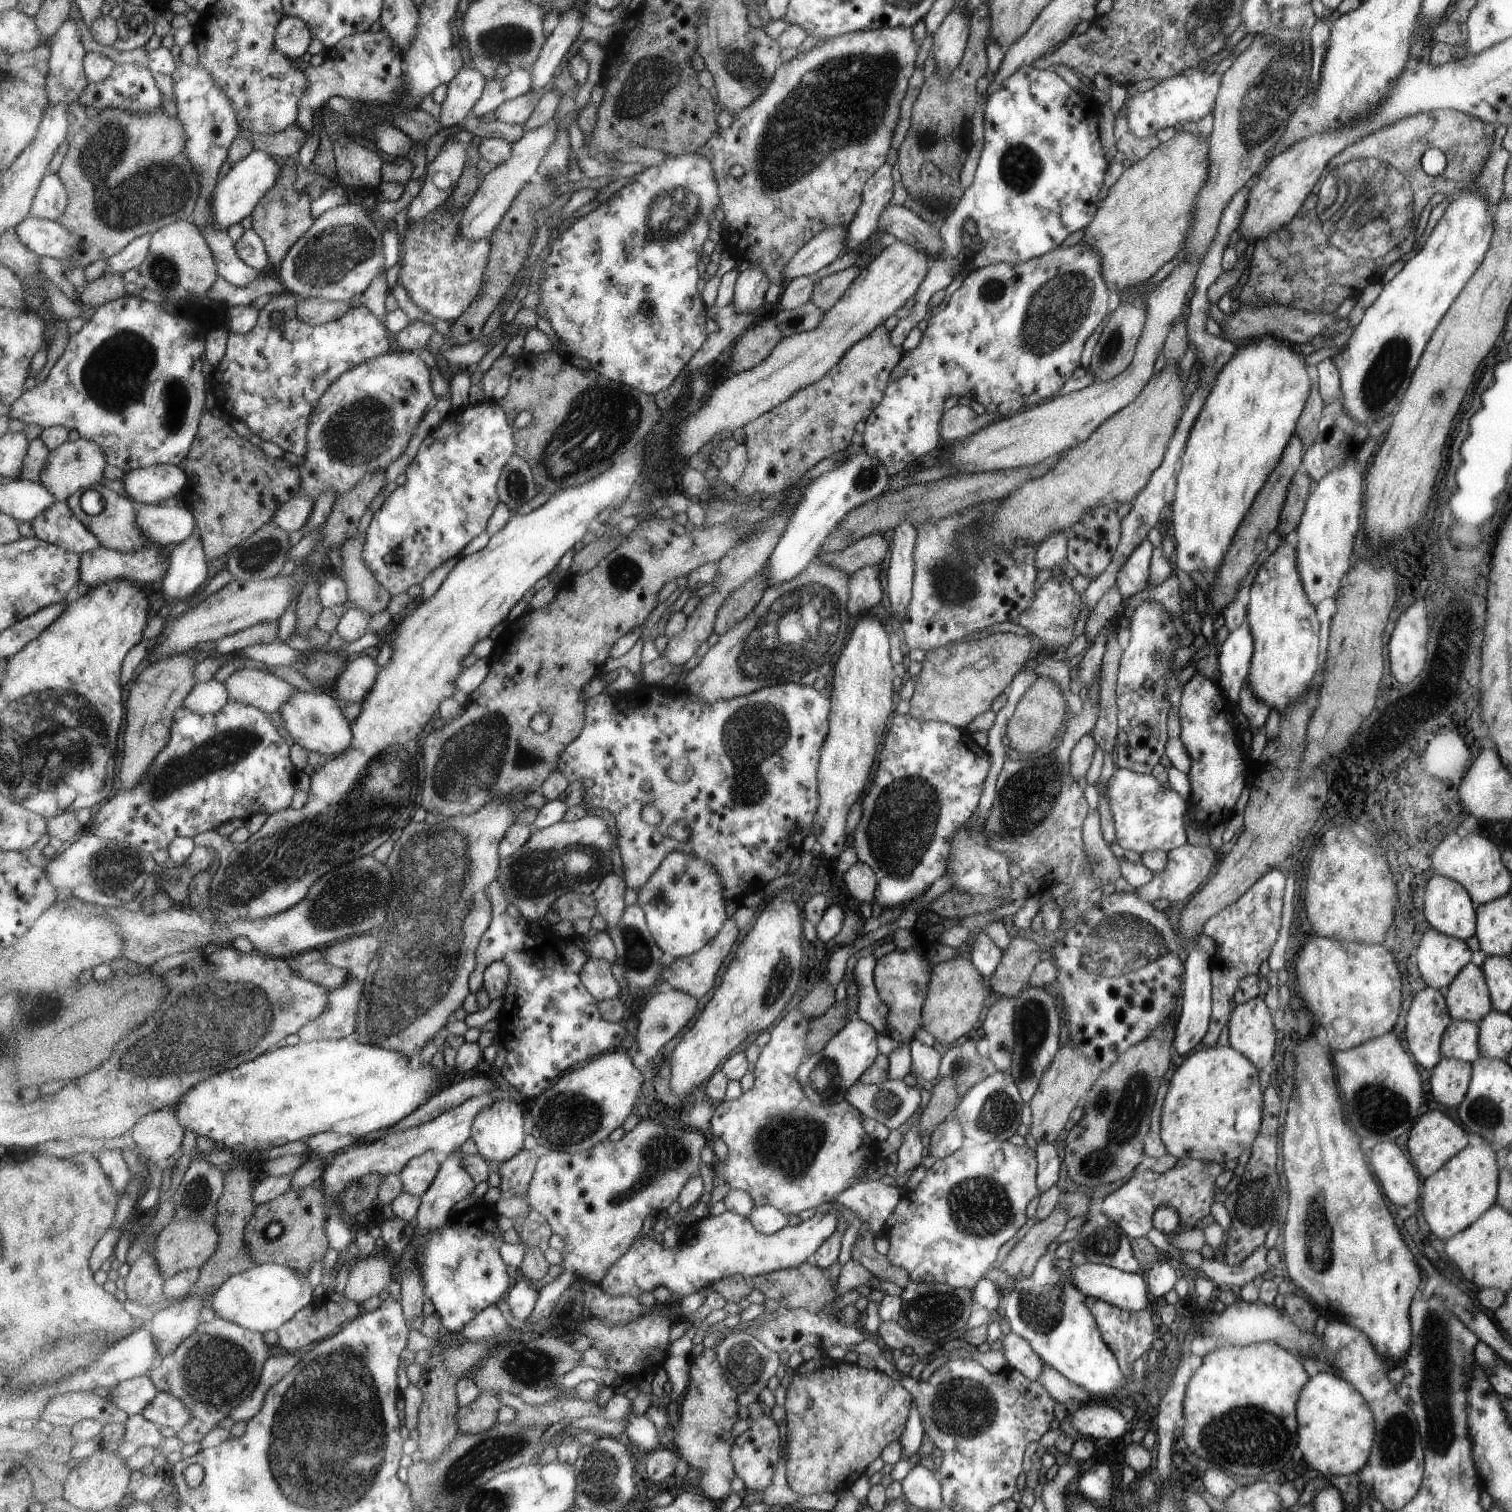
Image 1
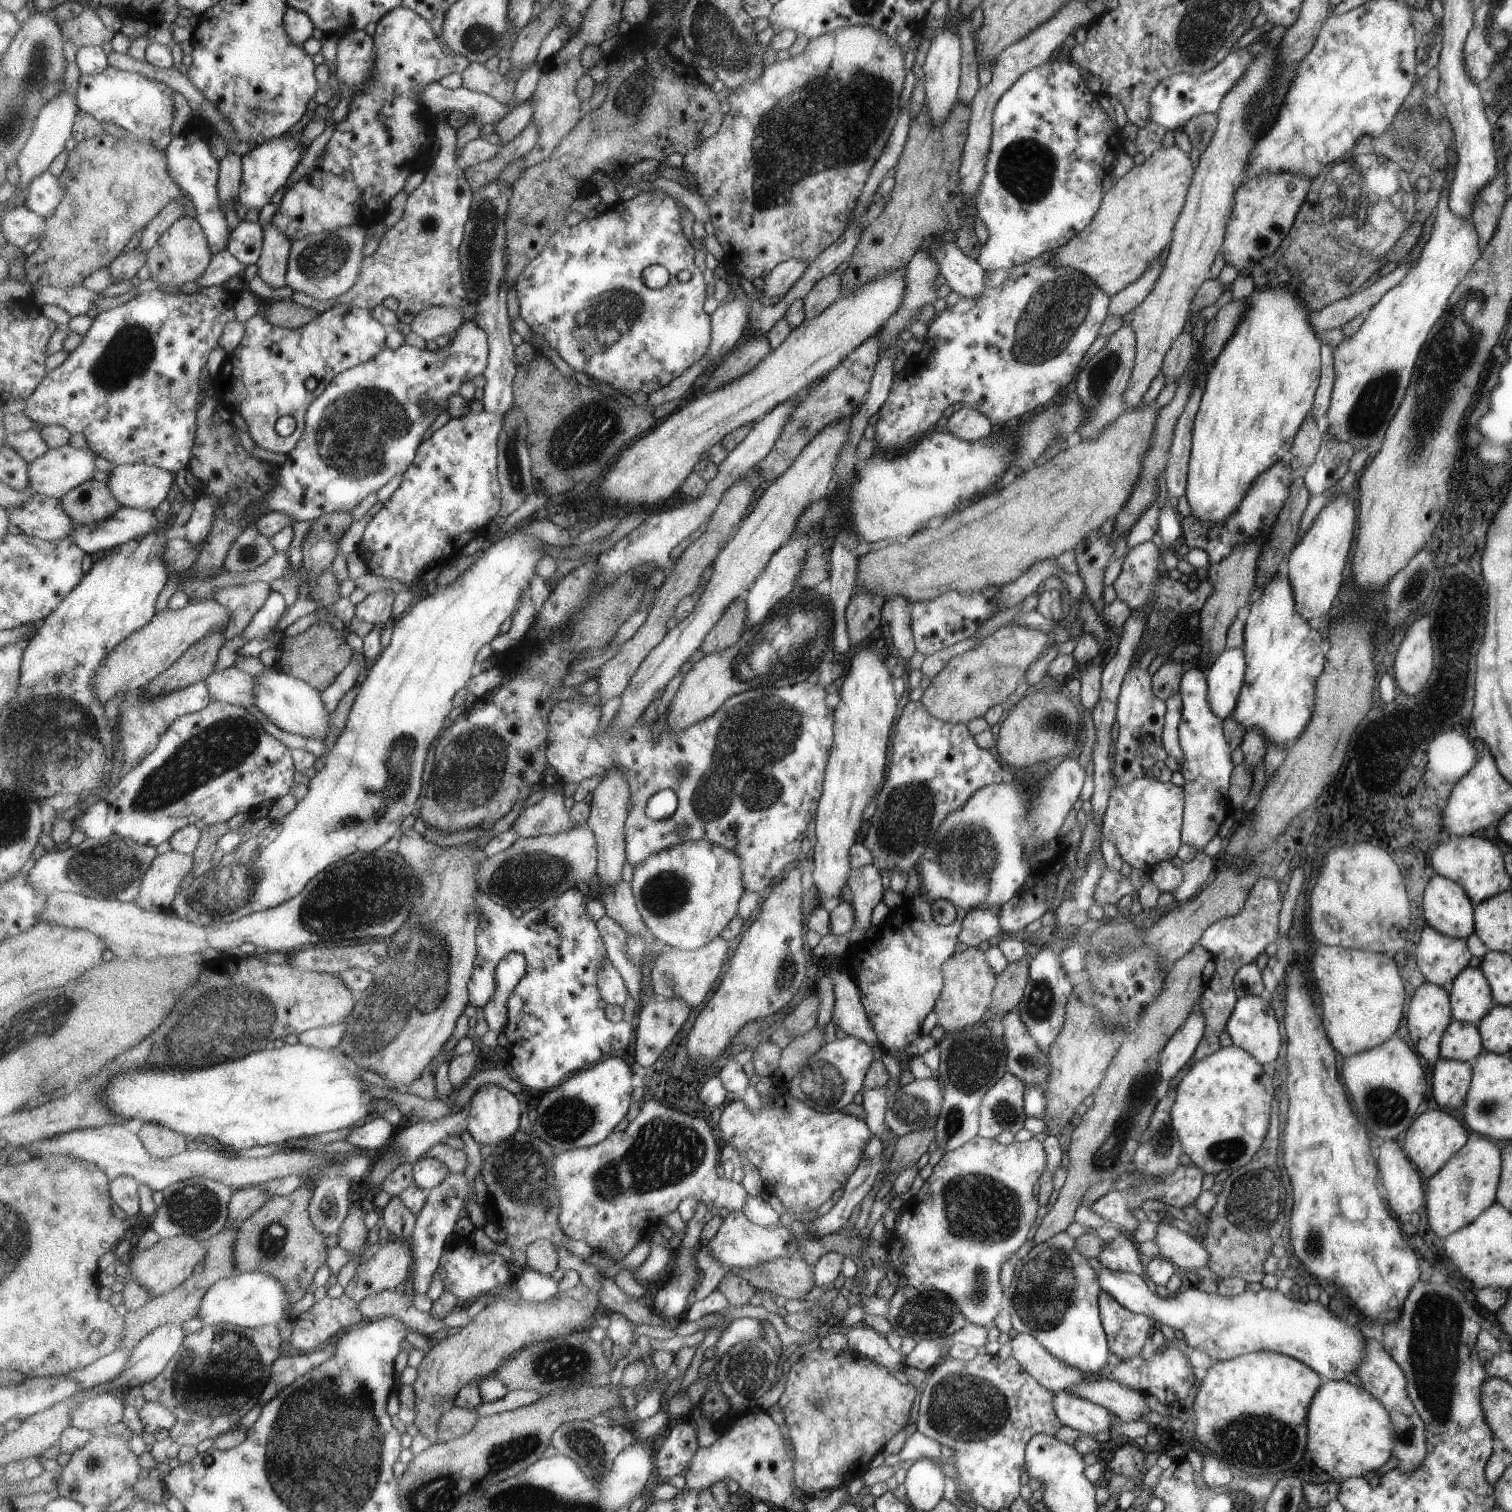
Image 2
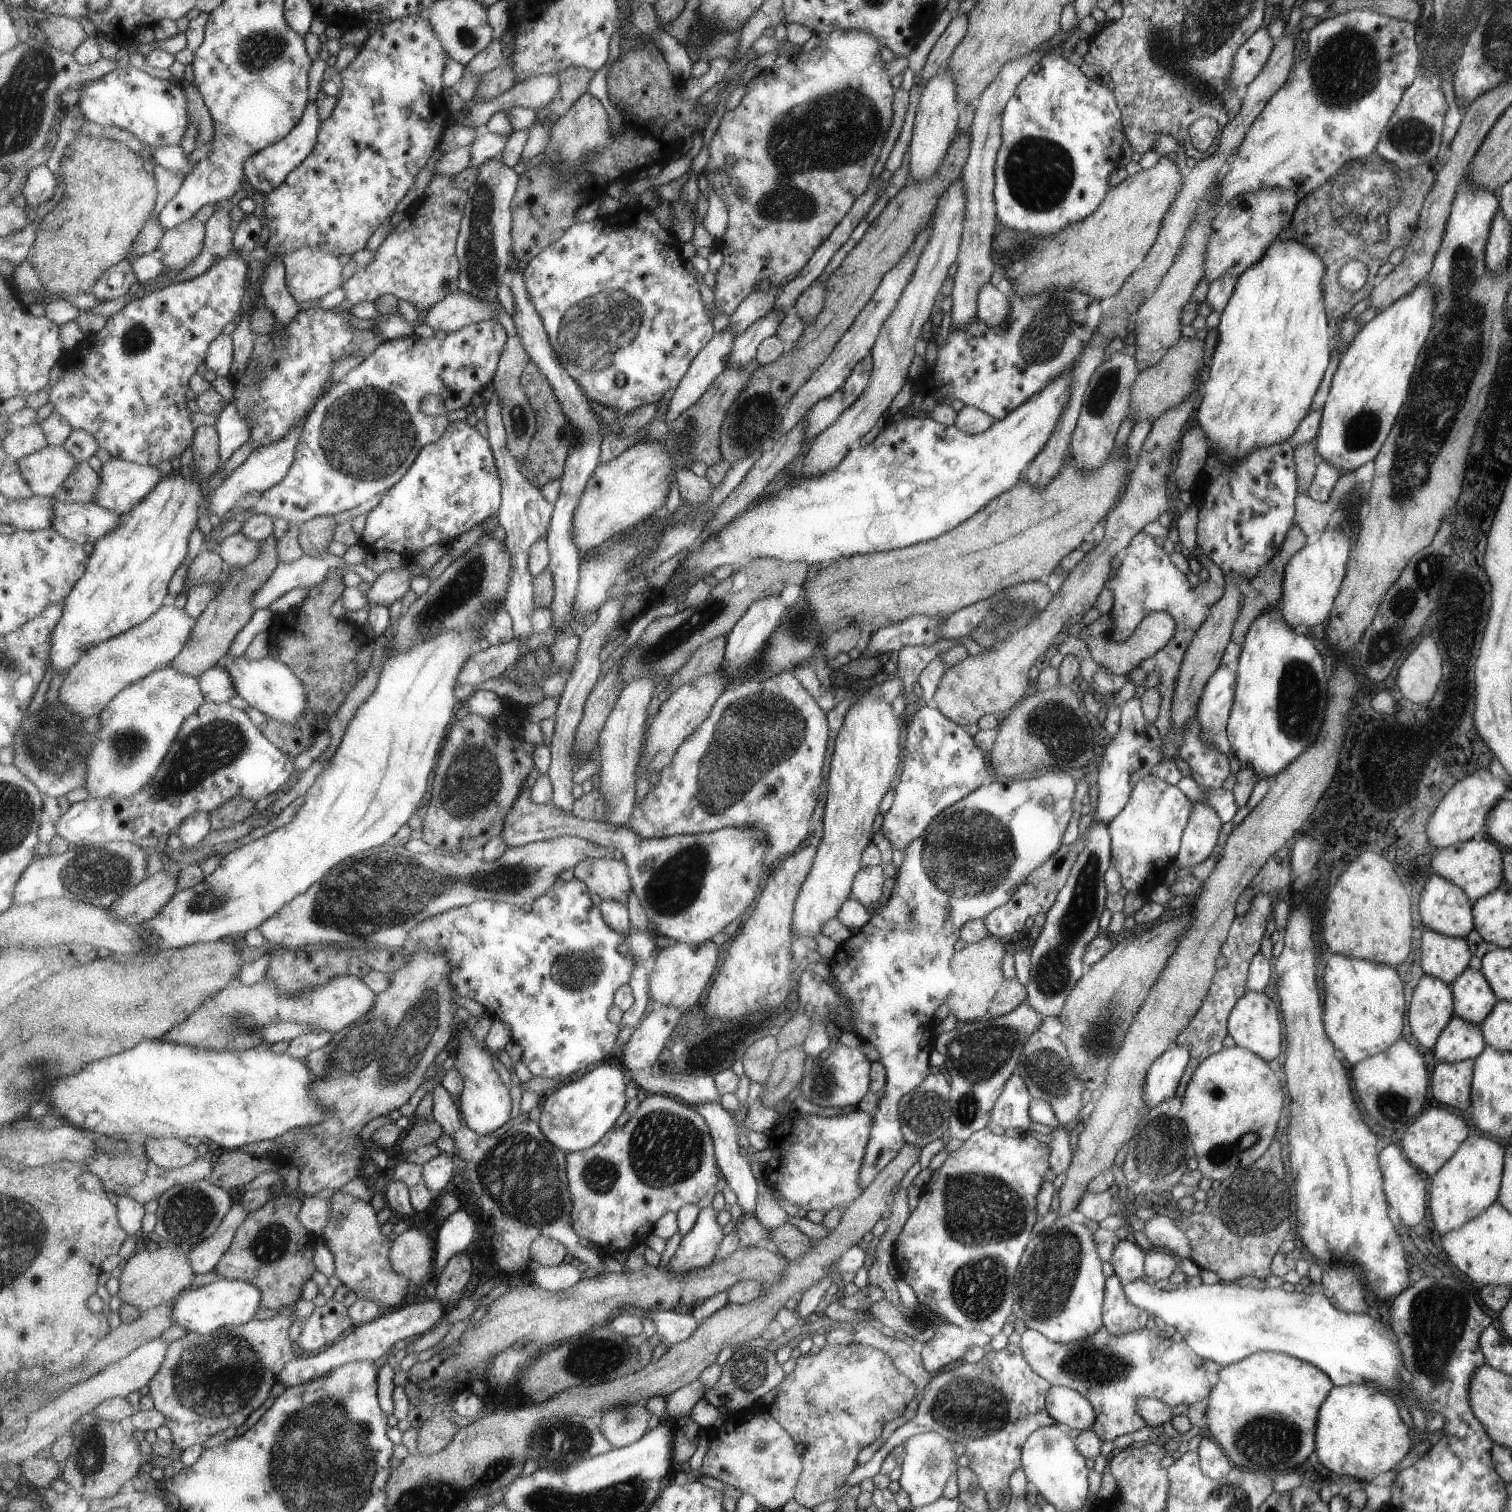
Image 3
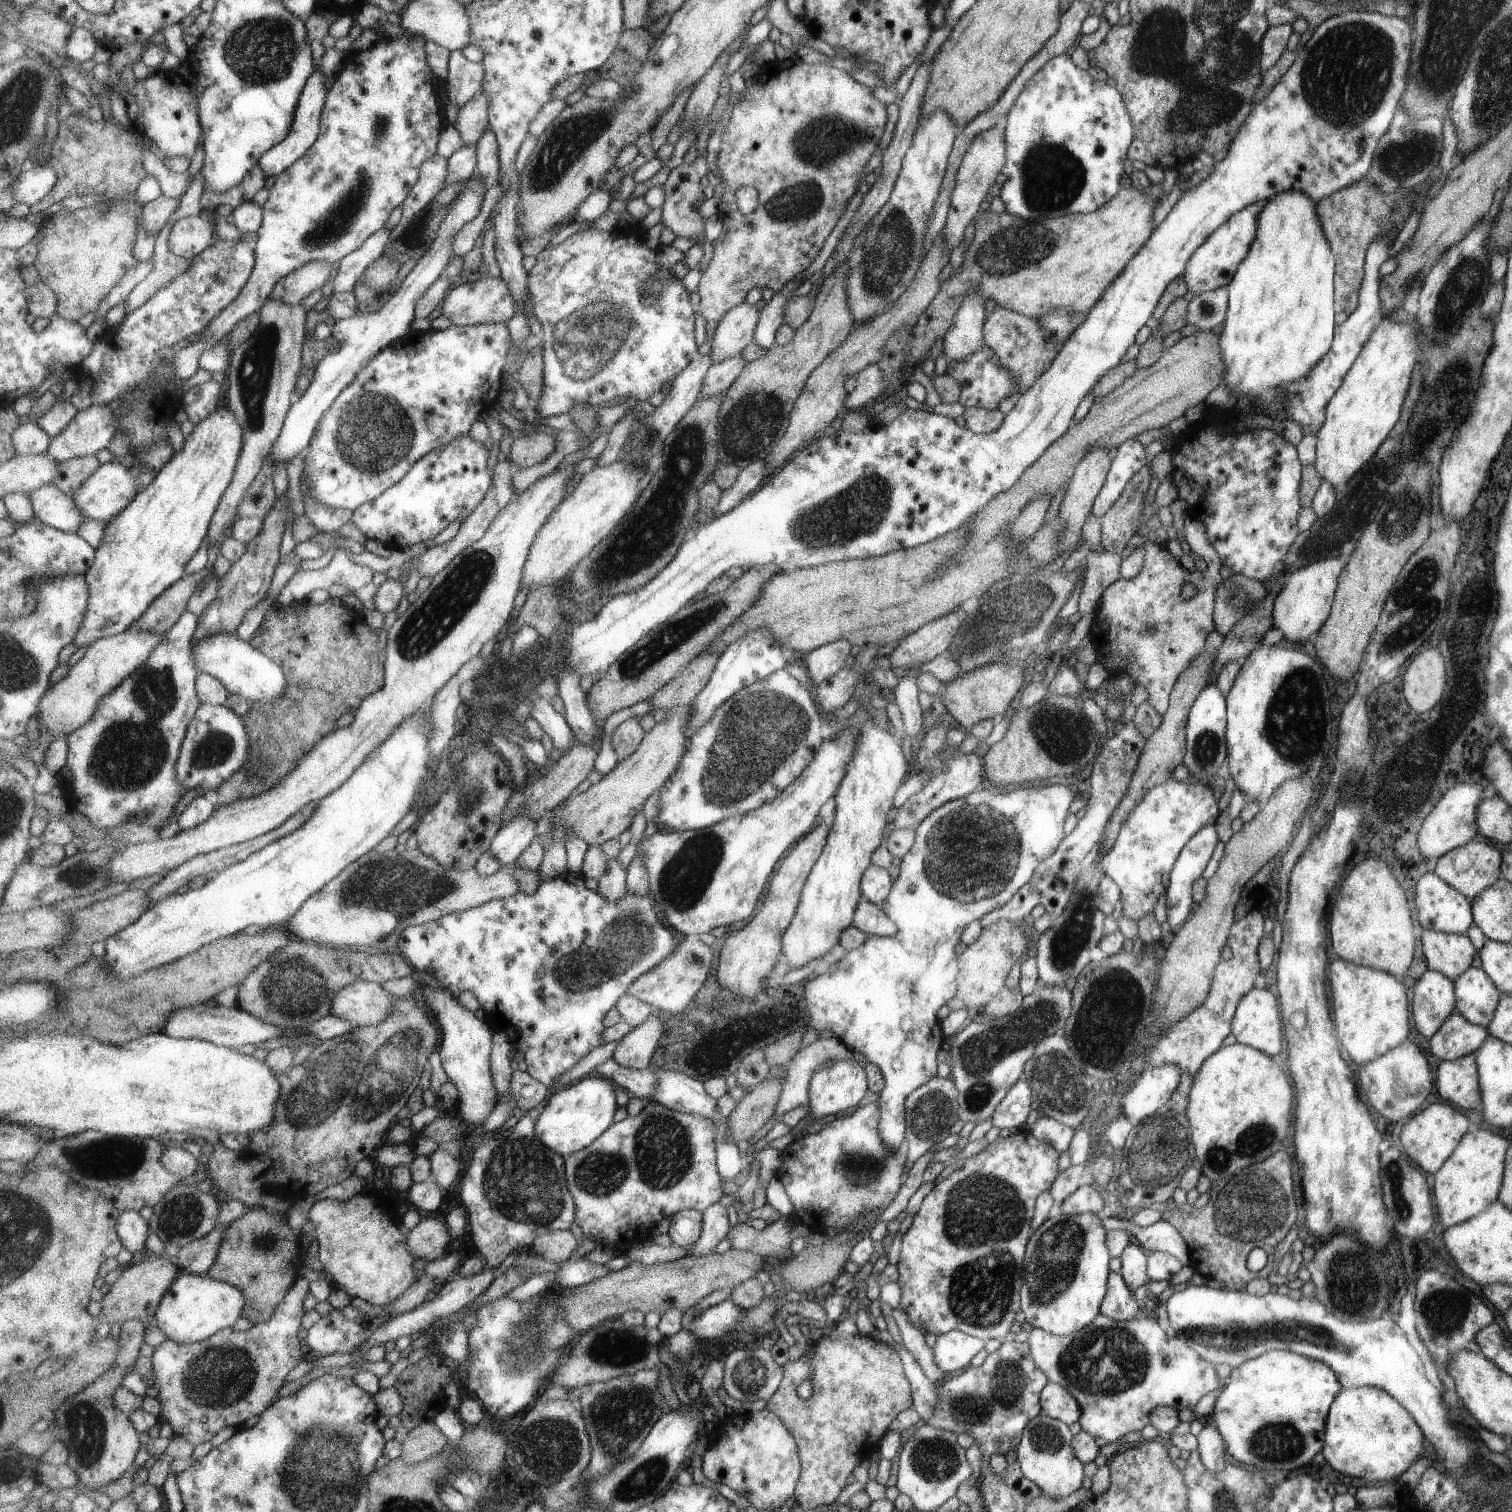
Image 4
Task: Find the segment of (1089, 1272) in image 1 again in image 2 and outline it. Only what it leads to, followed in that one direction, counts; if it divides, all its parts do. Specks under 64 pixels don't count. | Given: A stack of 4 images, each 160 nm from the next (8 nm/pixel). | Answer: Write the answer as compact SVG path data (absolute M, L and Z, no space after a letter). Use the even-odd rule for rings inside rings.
M1103 1267L1098 1275L1098 1285L1101 1291L1108 1292L1117 1302L1131 1312L1149 1316L1157 1324L1165 1324L1173 1330L1180 1330L1186 1345L1207 1355L1214 1361L1231 1360L1239 1355L1255 1351L1271 1351L1295 1360L1301 1361L1324 1376L1327 1381L1343 1381L1362 1364L1364 1340L1359 1328L1349 1326L1347 1321L1335 1316L1328 1307L1323 1307L1319 1301L1299 1302L1285 1297L1278 1289L1261 1288L1259 1291L1246 1289L1235 1296L1228 1297L1219 1293L1205 1293L1190 1286L1183 1292L1161 1297L1151 1292L1139 1275L1112 1271Z

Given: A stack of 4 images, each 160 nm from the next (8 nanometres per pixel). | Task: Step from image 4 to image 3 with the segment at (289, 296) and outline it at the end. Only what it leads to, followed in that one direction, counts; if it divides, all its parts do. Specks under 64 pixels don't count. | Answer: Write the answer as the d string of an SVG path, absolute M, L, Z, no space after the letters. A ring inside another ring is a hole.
M303 246L283 258L289 290L298 302L320 300L343 286L344 259Z

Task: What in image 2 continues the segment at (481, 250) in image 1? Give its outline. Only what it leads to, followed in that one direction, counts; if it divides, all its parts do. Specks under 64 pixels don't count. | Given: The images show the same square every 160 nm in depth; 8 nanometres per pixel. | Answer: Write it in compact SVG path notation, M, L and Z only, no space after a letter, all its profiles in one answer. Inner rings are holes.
M435 114L434 135L440 141L440 150L432 159L424 181L408 195L400 221L385 233L376 251L364 258L357 282L335 304L371 311L393 296L400 304L398 317L410 325L427 307L449 305L465 309L470 304L464 287L460 246L470 217L474 188L466 177L465 167L459 164L458 130L446 122L447 114Z

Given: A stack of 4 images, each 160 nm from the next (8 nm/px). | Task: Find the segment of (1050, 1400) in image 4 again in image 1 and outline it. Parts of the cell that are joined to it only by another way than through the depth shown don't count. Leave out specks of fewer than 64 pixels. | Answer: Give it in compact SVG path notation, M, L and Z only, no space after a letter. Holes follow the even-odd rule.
M1087 1402L1067 1412L1067 1416L1078 1434L1095 1443L1099 1439L1115 1440L1131 1428L1117 1409L1103 1402Z

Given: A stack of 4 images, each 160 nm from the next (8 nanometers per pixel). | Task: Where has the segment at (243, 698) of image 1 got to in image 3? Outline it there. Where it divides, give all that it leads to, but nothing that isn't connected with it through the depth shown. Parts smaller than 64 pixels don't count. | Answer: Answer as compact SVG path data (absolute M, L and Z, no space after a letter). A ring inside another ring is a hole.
M220 665L203 672L199 680L208 702L227 703L238 695L236 680L233 680L233 676Z

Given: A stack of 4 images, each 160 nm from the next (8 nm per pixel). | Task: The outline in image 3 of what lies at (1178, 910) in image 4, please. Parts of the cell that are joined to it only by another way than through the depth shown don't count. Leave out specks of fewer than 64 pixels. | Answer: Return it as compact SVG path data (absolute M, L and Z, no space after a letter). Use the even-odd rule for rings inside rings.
M1192 802L1192 812L1180 839L1179 854L1173 861L1177 868L1193 868L1208 859L1217 849L1220 828L1223 826L1215 810L1203 802Z

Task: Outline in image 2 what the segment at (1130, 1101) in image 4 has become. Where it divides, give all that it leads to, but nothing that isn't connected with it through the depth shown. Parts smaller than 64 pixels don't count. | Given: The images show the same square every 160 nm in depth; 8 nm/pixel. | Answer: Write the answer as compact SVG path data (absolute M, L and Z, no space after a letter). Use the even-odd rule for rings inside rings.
M1200 1000L1181 1026L1164 1044L1159 1056L1159 1078L1167 1082L1184 1071L1187 1060L1195 1051L1204 1034L1204 1015L1200 1011Z

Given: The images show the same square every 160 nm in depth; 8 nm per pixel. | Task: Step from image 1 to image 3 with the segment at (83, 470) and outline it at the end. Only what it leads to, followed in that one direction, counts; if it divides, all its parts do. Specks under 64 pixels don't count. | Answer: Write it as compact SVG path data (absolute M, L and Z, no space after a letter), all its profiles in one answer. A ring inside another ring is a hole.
M48 445L43 450L19 461L23 478L36 495L57 495L65 478L77 467L78 461L61 445Z

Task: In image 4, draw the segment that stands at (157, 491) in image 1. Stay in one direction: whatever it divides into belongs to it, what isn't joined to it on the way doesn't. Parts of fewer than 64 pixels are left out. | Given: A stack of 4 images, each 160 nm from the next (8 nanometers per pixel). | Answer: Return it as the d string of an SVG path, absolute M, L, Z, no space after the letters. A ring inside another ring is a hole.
M104 463L72 498L91 519L109 521L119 515L139 494L139 482L131 468Z

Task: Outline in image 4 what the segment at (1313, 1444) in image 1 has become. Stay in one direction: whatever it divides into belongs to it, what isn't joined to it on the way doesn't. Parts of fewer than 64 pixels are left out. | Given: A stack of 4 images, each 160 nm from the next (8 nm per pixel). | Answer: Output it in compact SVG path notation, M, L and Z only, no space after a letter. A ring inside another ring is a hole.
M1354 1387L1341 1390L1329 1408L1324 1428L1324 1447L1320 1454L1333 1471L1369 1482L1385 1482L1389 1478L1398 1478L1419 1458L1424 1450L1423 1439L1421 1429L1399 1401L1374 1387Z

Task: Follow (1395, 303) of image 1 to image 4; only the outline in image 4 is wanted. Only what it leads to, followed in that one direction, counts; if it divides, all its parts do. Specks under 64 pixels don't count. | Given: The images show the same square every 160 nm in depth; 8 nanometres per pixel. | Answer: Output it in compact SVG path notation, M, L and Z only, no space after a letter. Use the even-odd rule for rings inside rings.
M1382 319L1380 324L1371 332L1370 338L1366 341L1364 348L1361 350L1360 355L1357 356L1357 360L1354 361L1354 364L1347 372L1342 380L1342 384L1337 392L1334 393L1332 399L1329 400L1329 403L1326 406L1324 412L1324 422L1321 426L1321 429L1316 433L1316 450L1315 450L1315 461L1312 465L1317 472L1317 475L1320 479L1329 482L1334 488L1340 488L1345 485L1352 477L1353 474L1357 473L1357 470L1373 457L1373 454L1377 452L1377 448L1381 446L1381 442L1389 436L1389 432L1396 426L1397 420L1401 414L1401 406L1405 400L1405 394L1407 394L1407 388L1411 382L1411 377L1413 376L1414 368L1417 363L1417 360L1420 358L1421 350L1417 344L1417 328L1412 328L1409 324L1395 323L1386 319Z

